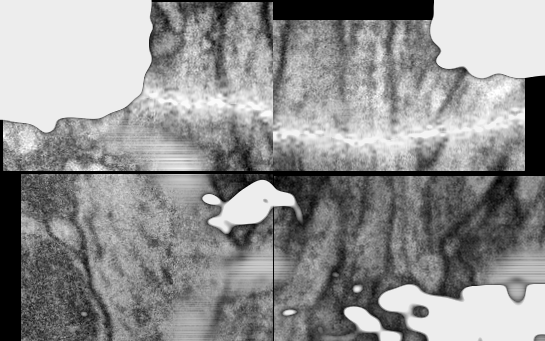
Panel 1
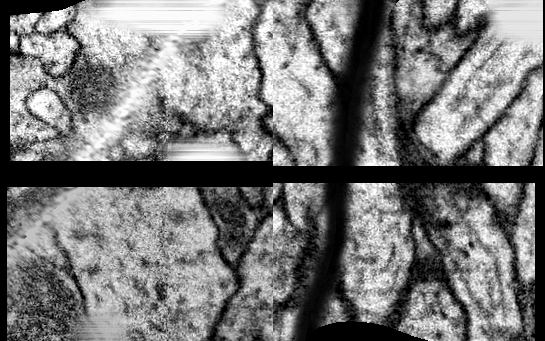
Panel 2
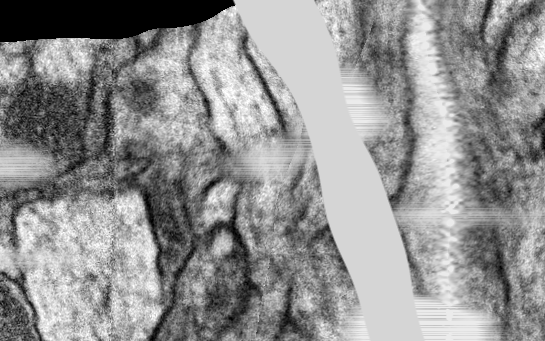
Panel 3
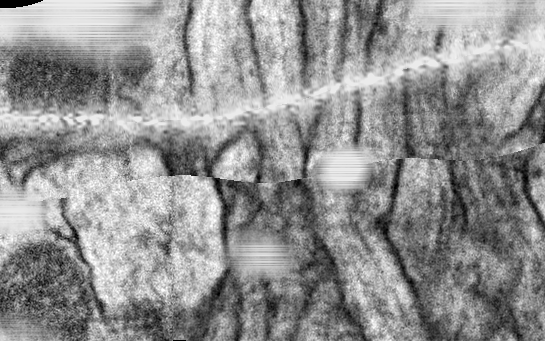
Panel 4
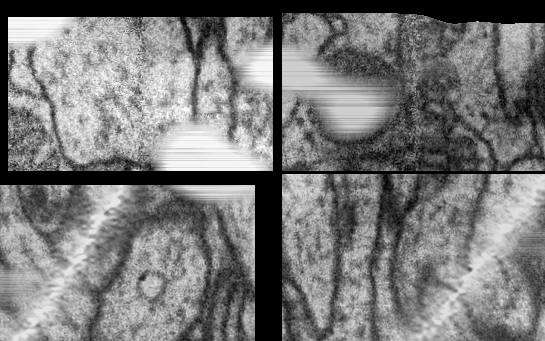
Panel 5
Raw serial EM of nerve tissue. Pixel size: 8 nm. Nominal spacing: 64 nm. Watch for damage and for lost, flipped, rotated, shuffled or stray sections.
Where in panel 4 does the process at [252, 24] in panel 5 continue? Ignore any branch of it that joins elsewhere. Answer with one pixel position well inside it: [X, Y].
[238, 168]

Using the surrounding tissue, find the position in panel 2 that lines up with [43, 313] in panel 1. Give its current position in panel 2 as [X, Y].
[35, 334]

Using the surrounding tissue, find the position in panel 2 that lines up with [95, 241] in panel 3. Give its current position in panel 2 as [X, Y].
[141, 228]

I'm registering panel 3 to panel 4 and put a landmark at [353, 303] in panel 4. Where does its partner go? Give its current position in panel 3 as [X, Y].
[299, 311]

